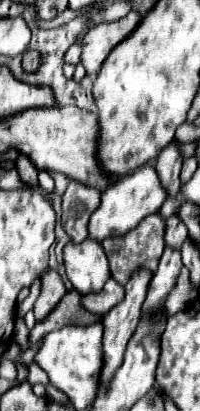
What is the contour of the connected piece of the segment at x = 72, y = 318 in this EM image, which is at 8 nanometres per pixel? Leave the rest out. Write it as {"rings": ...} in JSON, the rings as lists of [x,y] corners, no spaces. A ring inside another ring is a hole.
{"rings":[[[74,289],[70,293],[66,293],[62,297],[62,301],[54,307],[54,311],[44,321],[38,321],[34,325],[34,329],[30,331],[30,343],[34,345],[44,335],[48,335],[64,325],[90,325],[90,323],[100,321],[98,315],[90,315],[90,313],[82,311],[82,307],[78,307],[78,297],[82,297],[82,295],[78,295]]]}

